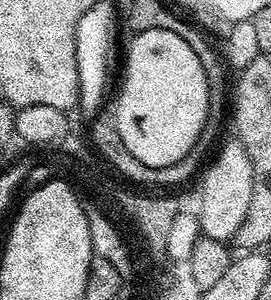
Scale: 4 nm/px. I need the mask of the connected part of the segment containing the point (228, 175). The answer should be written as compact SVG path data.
M232 138L232 141L220 153L218 152L211 157L212 165L210 160L199 177L201 180L198 219L203 235L228 242L235 237L238 226L242 226L242 221L246 219L246 210L250 210L254 174L250 166L250 158L244 147L240 145L239 139Z

